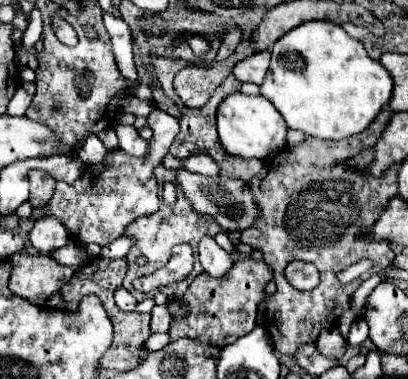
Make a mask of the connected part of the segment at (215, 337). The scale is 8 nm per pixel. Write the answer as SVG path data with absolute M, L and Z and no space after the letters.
M240 258L234 262L234 268L222 278L212 280L206 274L200 274L188 288L188 292L180 298L190 306L190 316L182 322L174 320L170 326L170 338L190 338L198 342L208 342L218 348L238 340L240 336L248 334L256 326L256 310L258 304L264 300L264 288L268 282L272 282L274 274L272 268L264 260L252 260L252 258Z

